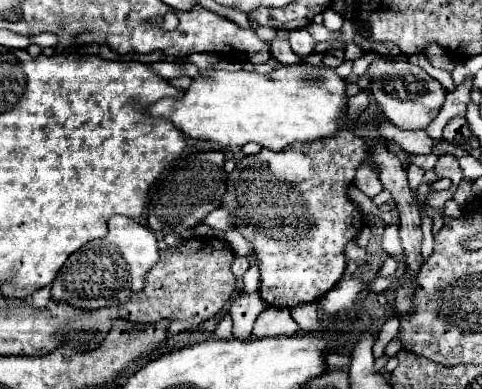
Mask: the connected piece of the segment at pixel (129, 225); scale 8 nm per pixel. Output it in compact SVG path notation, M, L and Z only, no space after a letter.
M114 215L108 221L108 235L104 239L94 239L86 243L66 259L66 263L62 265L62 269L58 271L52 283L52 299L70 303L82 309L98 309L114 303L124 303L132 293L142 289L144 275L148 273L148 269L152 269L152 265L156 265L156 261L158 261L158 239L152 233L152 229L124 215Z

